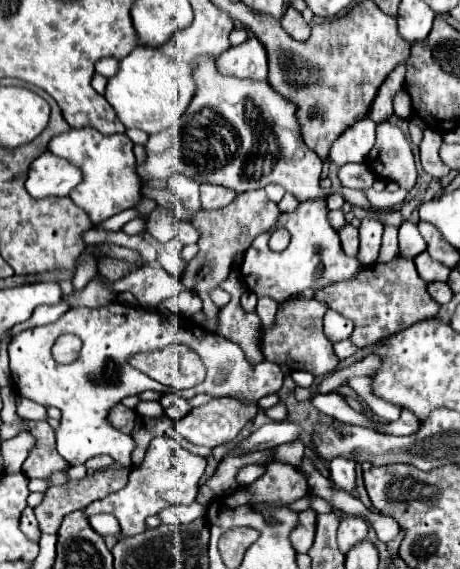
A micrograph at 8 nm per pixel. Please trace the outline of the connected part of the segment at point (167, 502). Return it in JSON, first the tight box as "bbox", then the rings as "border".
{"bbox":[84,438,206,536],"border":[[[154,438],[146,452],[146,458],[140,466],[130,470],[130,480],[126,488],[118,490],[116,494],[108,494],[104,500],[92,502],[84,514],[98,514],[108,512],[114,514],[120,522],[124,536],[136,536],[146,530],[146,518],[158,514],[160,510],[174,506],[174,504],[192,504],[198,494],[200,476],[204,474],[206,460],[202,456],[190,454],[172,438]]]}

